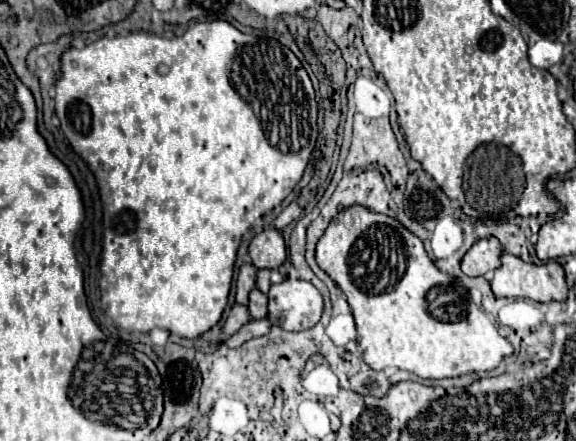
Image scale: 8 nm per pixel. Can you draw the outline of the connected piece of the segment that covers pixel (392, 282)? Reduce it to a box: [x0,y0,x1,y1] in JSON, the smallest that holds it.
[316,205,514,379]

